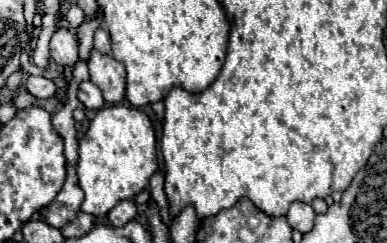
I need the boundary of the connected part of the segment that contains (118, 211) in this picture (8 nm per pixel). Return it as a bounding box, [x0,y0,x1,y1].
[108,201,136,227]

